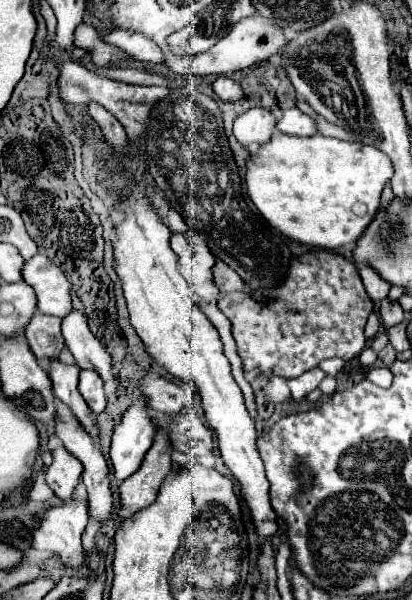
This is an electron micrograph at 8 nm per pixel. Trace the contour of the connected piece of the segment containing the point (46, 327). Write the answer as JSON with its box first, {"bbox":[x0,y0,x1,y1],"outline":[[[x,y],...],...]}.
{"bbox":[26,312,64,360],"outline":[[[34,312],[30,324],[26,326],[26,338],[30,344],[30,350],[38,360],[50,360],[58,358],[64,338],[60,334],[60,318]]]}

